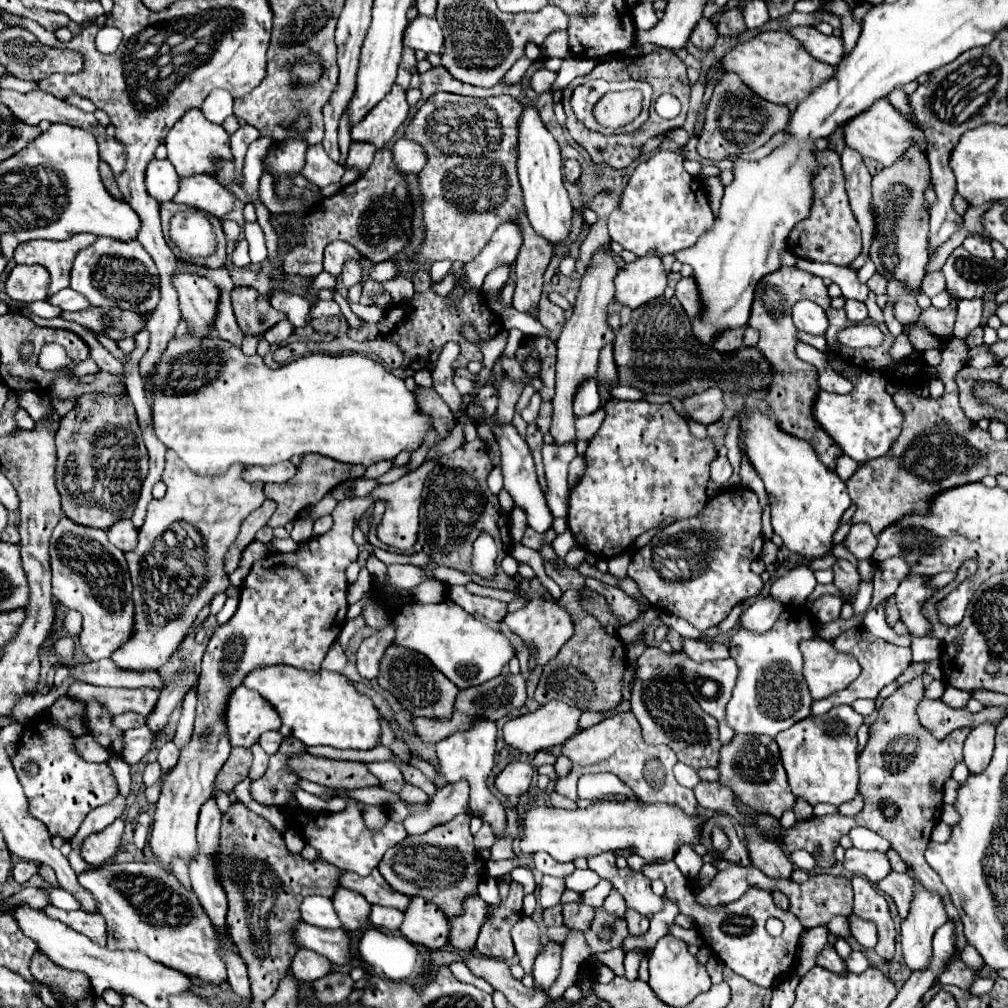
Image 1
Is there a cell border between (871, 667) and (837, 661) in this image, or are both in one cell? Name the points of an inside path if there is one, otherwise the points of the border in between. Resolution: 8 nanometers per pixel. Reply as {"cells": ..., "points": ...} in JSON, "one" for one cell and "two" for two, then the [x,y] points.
{"cells":"two","points":[[815,700],[827,699],[830,695],[843,691],[861,673],[860,664],[856,661],[856,658],[849,653],[837,650],[832,645],[831,640]]}

